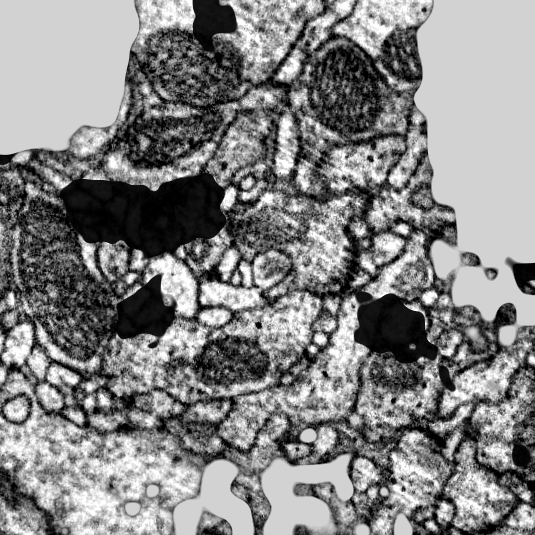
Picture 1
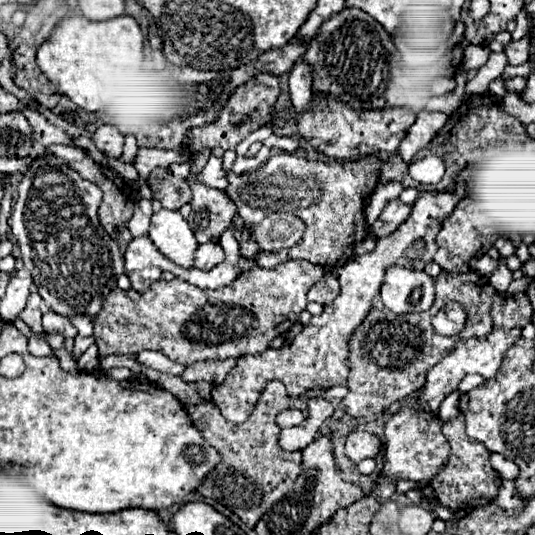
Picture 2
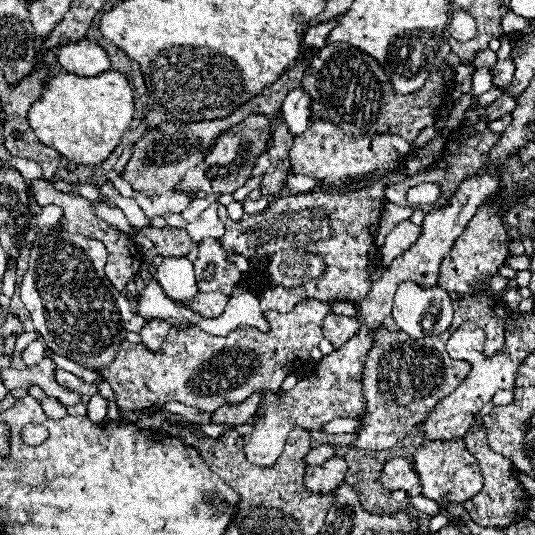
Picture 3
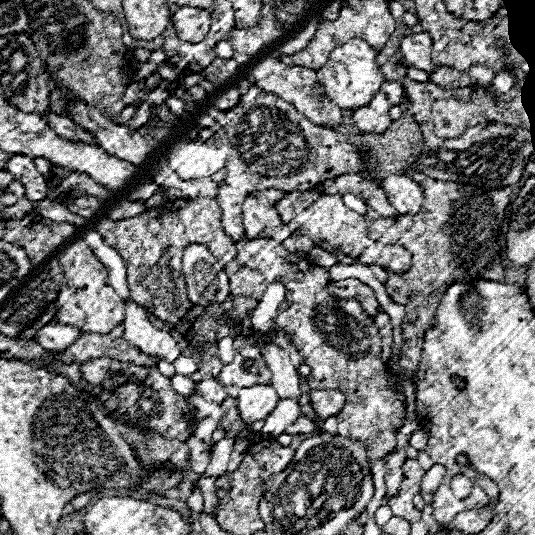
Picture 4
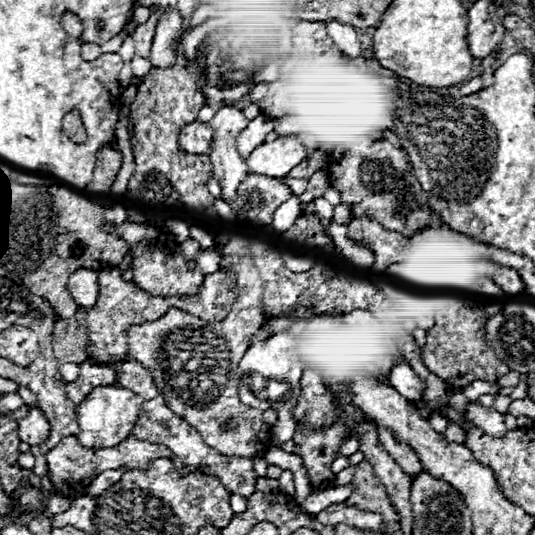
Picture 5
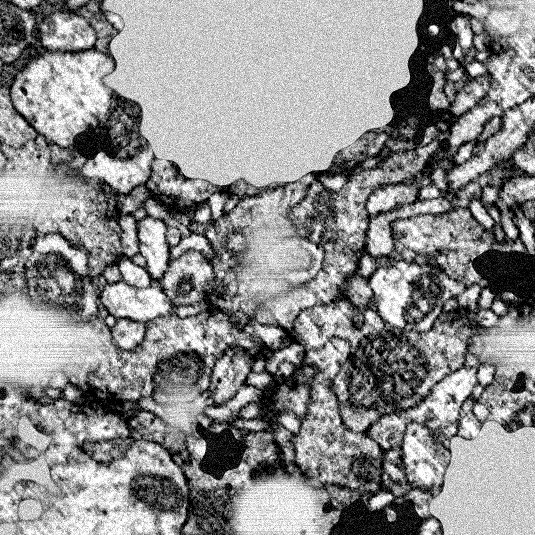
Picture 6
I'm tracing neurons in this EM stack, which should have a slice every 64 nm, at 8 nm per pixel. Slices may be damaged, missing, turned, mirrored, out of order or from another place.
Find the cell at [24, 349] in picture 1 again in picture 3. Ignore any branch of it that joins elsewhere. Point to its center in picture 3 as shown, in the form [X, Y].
[32, 355]

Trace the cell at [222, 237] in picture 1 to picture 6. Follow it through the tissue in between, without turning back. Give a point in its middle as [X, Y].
[189, 279]

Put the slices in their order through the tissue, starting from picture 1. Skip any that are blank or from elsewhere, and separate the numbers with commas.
1, 2, 3, 4, 5, 6

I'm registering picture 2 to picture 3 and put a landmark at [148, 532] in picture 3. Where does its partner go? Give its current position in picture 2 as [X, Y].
[114, 478]

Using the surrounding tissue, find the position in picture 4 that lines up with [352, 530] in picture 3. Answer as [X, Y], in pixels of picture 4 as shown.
[443, 149]

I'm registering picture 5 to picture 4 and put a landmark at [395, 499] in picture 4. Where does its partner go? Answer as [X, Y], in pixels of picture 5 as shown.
[163, 24]

